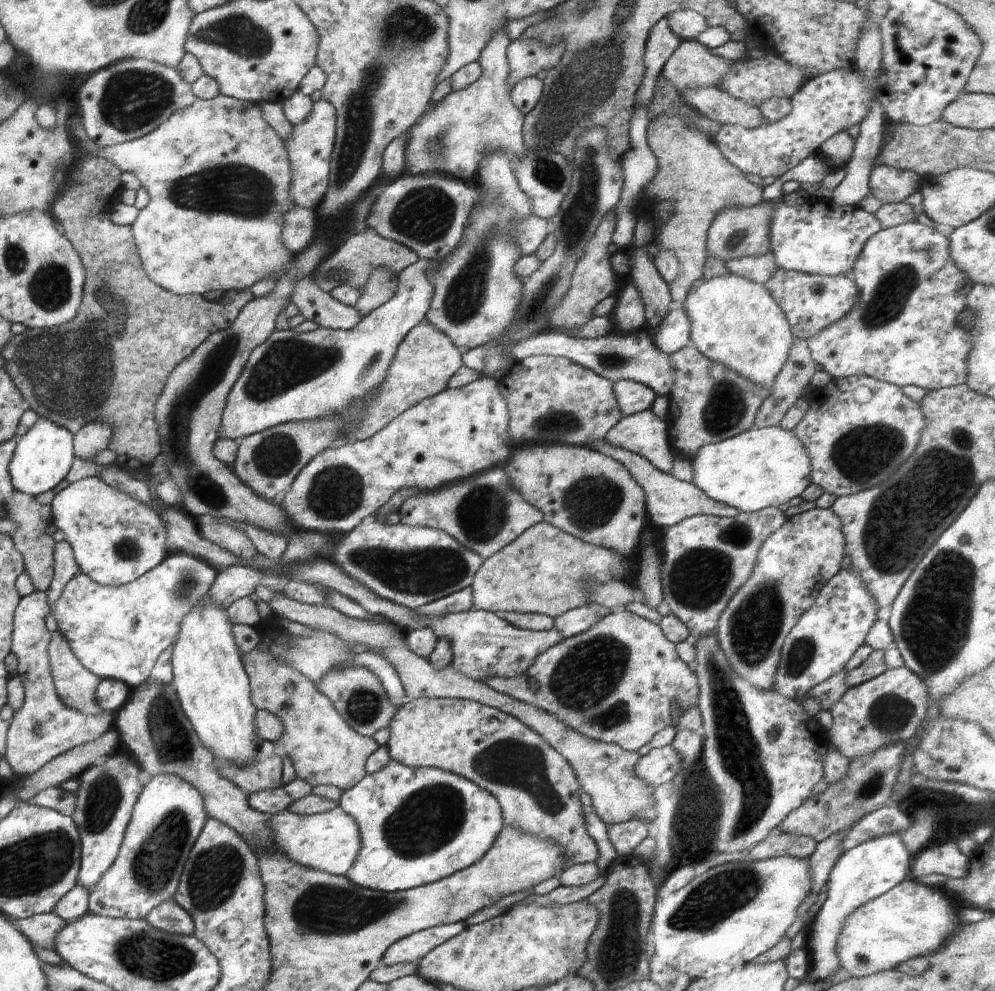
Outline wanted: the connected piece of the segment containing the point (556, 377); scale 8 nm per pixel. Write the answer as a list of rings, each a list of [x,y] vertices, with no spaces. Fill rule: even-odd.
[[[534,355],[521,361],[515,360],[496,381],[509,410],[507,441],[510,450],[520,445],[548,443],[588,447],[596,439],[604,439],[608,431],[623,417],[613,391],[613,382],[566,357]]]

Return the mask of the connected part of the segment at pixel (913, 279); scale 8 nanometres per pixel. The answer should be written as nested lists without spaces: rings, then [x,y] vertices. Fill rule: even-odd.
[[[916,220],[895,227],[881,228],[876,234],[873,234],[870,239],[866,240],[864,246],[861,248],[860,254],[856,257],[850,272],[854,284],[859,288],[859,299],[857,300],[857,303],[854,304],[854,306],[850,308],[840,320],[837,320],[835,323],[824,328],[824,330],[805,339],[812,358],[817,366],[820,366],[820,370],[827,372],[833,379],[866,375],[873,379],[892,383],[899,387],[914,384],[914,386],[926,388],[926,390],[929,391],[944,387],[964,385],[967,381],[968,355],[973,347],[973,334],[972,331],[970,331],[972,330],[972,325],[968,325],[965,328],[959,328],[957,326],[956,317],[959,313],[959,309],[964,307],[963,303],[967,300],[973,282],[965,272],[956,268],[950,254],[949,246],[950,243],[948,237],[945,237],[937,230],[934,230],[934,227],[924,226],[924,224]]]

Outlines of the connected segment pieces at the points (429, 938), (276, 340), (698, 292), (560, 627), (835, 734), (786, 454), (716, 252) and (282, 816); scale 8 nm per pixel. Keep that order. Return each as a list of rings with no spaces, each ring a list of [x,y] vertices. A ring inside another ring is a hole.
[[[460,921],[458,923],[424,929],[401,938],[384,953],[382,965],[388,966],[407,962],[416,965],[430,950],[436,948],[445,940],[456,936],[464,927],[465,924],[463,921]]]
[[[400,282],[390,300],[362,316],[361,321],[347,331],[321,326],[315,331],[301,333],[292,329],[275,329],[266,342],[250,353],[242,374],[232,386],[222,413],[220,438],[239,441],[281,424],[333,417],[339,417],[341,424],[348,428],[343,430],[344,433],[350,433],[352,426],[357,429],[363,420],[360,415],[353,415],[351,409],[353,405],[359,405],[359,412],[364,413],[373,404],[399,344],[408,331],[425,318],[434,290],[433,282],[426,284],[428,286],[416,286],[416,282]]]
[[[731,272],[712,280],[702,277],[692,284],[682,307],[690,319],[691,341],[704,356],[723,364],[762,388],[771,389],[774,386],[775,378],[788,358],[795,336],[784,311],[774,302],[765,284],[751,282]]]
[[[588,603],[577,609],[570,609],[563,615],[554,619],[552,628],[556,629],[563,638],[570,638],[587,631],[594,626],[605,614],[612,609],[599,605],[598,603]]]
[[[906,665],[886,669],[876,678],[850,687],[829,710],[832,726],[823,732],[831,746],[849,762],[856,757],[871,755],[891,745],[909,742],[927,715],[928,689],[923,680]]]
[[[752,427],[736,436],[699,448],[692,458],[693,480],[711,499],[734,507],[737,511],[756,512],[768,507],[786,504],[794,496],[801,496],[811,483],[811,460],[800,439],[788,429],[778,427]]]
[[[762,202],[755,207],[733,207],[720,211],[712,221],[707,236],[707,253],[726,262],[732,258],[766,254],[771,250],[769,243],[769,218],[773,209],[773,202]]]
[[[339,804],[329,811],[313,815],[301,815],[288,810],[282,811],[269,816],[269,825],[275,834],[277,851],[284,851],[285,855],[288,855],[293,861],[311,869],[345,876],[360,852],[361,836],[357,822]]]

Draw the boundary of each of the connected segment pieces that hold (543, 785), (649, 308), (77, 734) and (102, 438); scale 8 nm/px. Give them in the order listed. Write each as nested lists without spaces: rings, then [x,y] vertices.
[[[422,697],[417,699],[406,700],[394,715],[394,718],[389,724],[389,755],[392,759],[401,762],[402,764],[414,767],[434,767],[448,772],[453,772],[467,778],[480,788],[490,792],[496,797],[498,804],[501,806],[504,827],[512,827],[525,835],[533,836],[540,839],[545,843],[551,845],[560,845],[565,855],[564,869],[580,864],[580,863],[593,863],[596,860],[598,851],[596,843],[593,838],[588,834],[585,825],[585,812],[584,806],[580,802],[580,794],[582,793],[580,783],[574,774],[573,768],[570,763],[559,753],[554,750],[541,736],[538,736],[528,726],[522,724],[520,720],[514,718],[510,713],[502,712],[496,707],[491,707],[485,704],[470,699],[447,699],[447,698],[428,698]]]
[[[632,248],[627,253],[634,286],[639,290],[645,306],[645,328],[654,331],[671,311],[672,299],[668,284],[656,270],[645,248]]]
[[[35,590],[20,600],[14,616],[11,652],[18,660],[18,678],[23,681],[26,698],[10,720],[4,757],[15,776],[22,778],[39,771],[48,761],[63,752],[101,737],[106,729],[114,727],[114,714],[102,712],[99,715],[87,715],[72,707],[68,708],[60,700],[47,655],[51,632],[46,629],[44,621],[51,614],[50,604],[46,591]]]
[[[110,421],[87,424],[86,427],[76,433],[76,456],[91,461],[98,452],[109,448],[114,432],[113,424]]]

